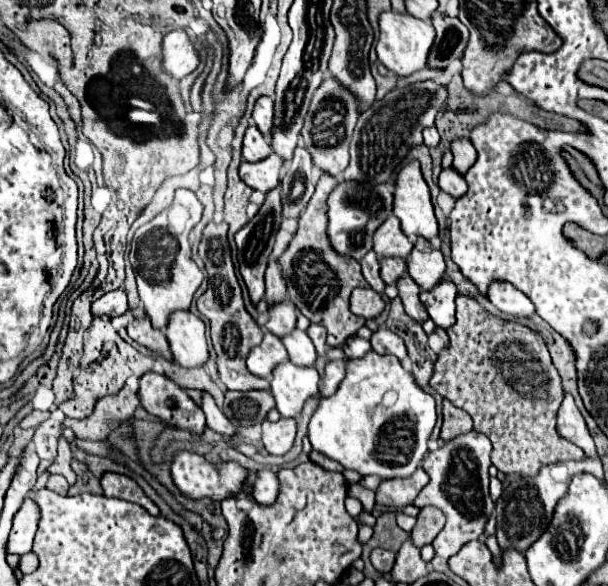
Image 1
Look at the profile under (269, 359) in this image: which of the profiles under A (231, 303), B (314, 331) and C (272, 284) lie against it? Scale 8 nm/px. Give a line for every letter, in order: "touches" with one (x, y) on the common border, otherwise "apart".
A: touches (247, 357)
B: apart
C: apart

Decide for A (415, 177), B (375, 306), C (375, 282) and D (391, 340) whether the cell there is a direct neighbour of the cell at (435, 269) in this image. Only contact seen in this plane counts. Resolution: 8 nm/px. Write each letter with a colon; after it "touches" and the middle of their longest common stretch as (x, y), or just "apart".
A: touches (421, 236)
B: apart
C: apart
D: apart

